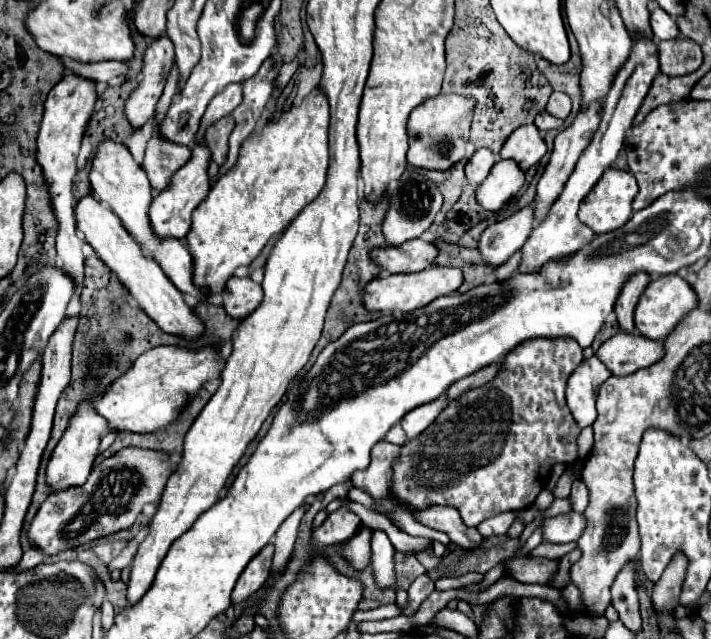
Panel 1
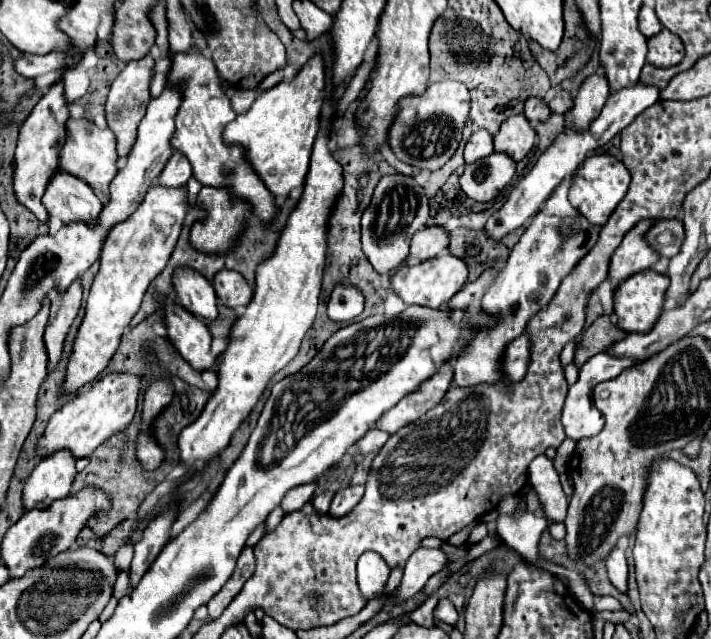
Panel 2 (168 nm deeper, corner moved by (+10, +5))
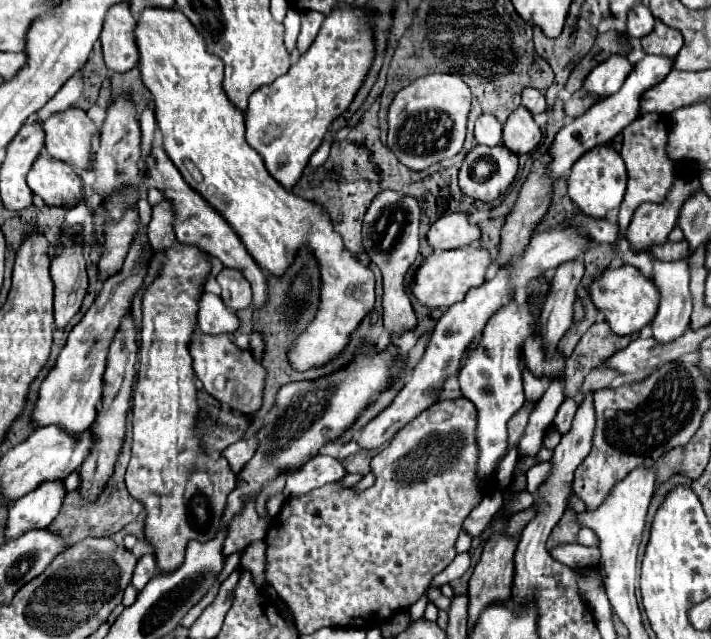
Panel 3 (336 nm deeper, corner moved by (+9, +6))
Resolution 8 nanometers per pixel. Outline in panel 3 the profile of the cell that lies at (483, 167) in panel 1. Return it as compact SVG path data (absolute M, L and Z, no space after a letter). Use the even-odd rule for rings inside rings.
M481 114L475 122L475 138L483 146L497 146L501 144L501 122L493 114Z

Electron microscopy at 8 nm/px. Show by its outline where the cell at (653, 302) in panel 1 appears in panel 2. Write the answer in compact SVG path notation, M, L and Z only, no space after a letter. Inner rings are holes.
M652 269L628 277L628 281L624 281L624 285L620 285L614 293L614 313L618 315L618 327L628 333L648 333L662 313L666 289L668 277Z

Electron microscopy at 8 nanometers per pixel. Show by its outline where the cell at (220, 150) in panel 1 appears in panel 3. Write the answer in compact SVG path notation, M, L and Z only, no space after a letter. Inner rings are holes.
M147 8L135 26L141 80L155 102L155 118L163 132L163 148L185 182L219 212L245 244L257 266L283 276L305 246L319 264L321 302L313 322L287 350L297 372L321 368L343 354L353 330L373 310L375 276L361 264L333 230L325 208L289 194L265 168L263 158L245 142L243 112L223 92L223 64L207 52L205 40L179 10Z

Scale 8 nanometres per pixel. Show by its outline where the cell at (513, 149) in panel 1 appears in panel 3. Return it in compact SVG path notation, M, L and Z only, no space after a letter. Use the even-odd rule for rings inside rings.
M519 106L503 126L503 146L515 154L529 154L537 148L543 134L529 110Z

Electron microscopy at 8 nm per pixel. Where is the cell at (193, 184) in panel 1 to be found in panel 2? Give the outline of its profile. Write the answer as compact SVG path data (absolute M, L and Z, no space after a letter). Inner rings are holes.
M154 183L144 195L144 201L136 207L136 213L132 213L128 221L122 221L110 229L100 255L100 271L88 295L86 315L68 361L68 373L62 387L66 393L76 393L84 385L92 383L116 353L120 337L130 325L130 319L136 315L148 285L166 267L188 209L190 203L186 185L170 189Z

